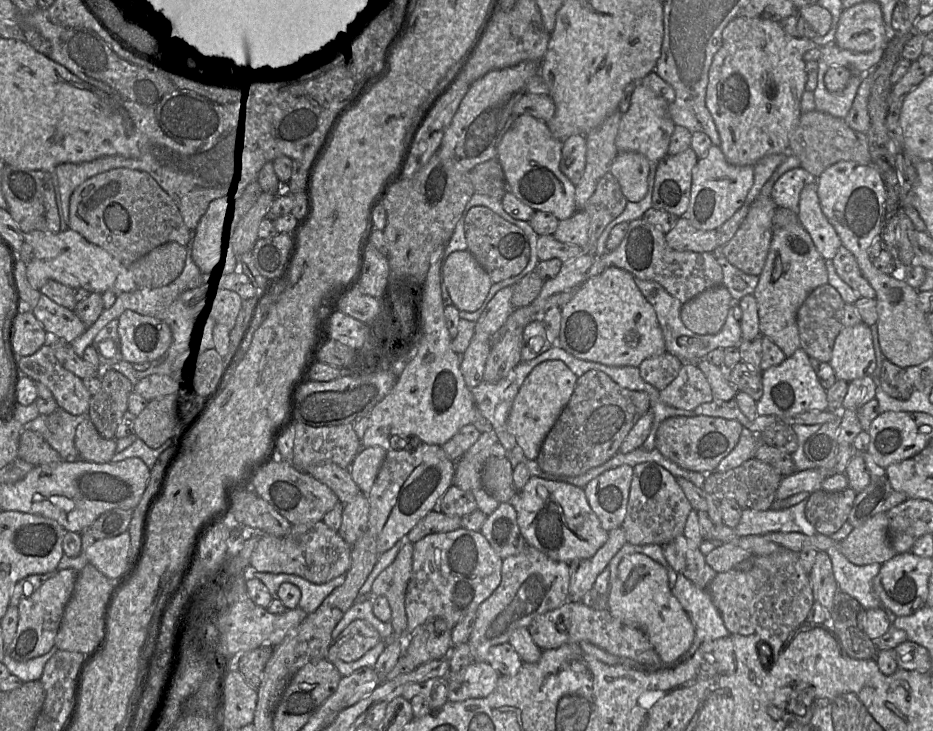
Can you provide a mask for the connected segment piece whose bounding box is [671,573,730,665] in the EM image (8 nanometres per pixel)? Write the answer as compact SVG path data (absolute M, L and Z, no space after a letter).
M678 573L676 584L671 588L671 592L681 603L695 628L692 645L673 663L678 665L691 658L703 642L724 638L730 635L730 632L726 629L723 619L706 589L698 588L696 584Z

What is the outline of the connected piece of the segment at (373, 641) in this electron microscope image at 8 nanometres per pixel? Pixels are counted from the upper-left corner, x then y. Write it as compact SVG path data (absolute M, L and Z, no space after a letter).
M354 620L333 640L326 659L330 662L337 659L344 662L357 661L381 640L380 634L370 623Z

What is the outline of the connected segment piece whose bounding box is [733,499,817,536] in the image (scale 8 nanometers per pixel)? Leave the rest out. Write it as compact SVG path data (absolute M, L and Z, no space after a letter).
M806 499L786 509L765 511L742 510L739 524L733 528L737 536L764 536L771 532L817 534L805 516Z

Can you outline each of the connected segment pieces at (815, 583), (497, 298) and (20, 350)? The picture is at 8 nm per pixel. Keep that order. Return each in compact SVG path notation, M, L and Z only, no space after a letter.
M817 552L814 565L808 576L814 601L822 605L829 613L839 587L834 578L832 563L827 552Z
M512 286L500 289L488 302L479 319L475 322L475 334L492 337L514 311L511 303Z
M31 309L17 317L12 344L17 357L32 355L46 344L46 330Z

